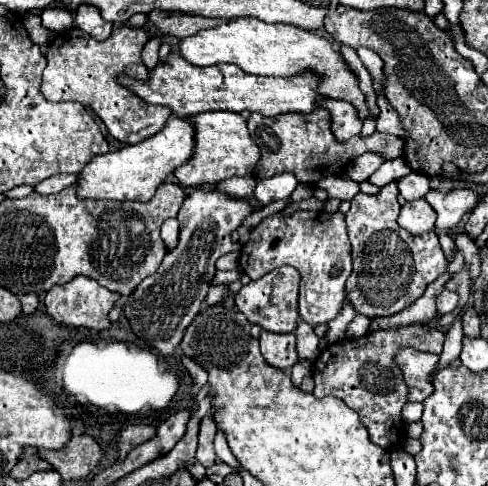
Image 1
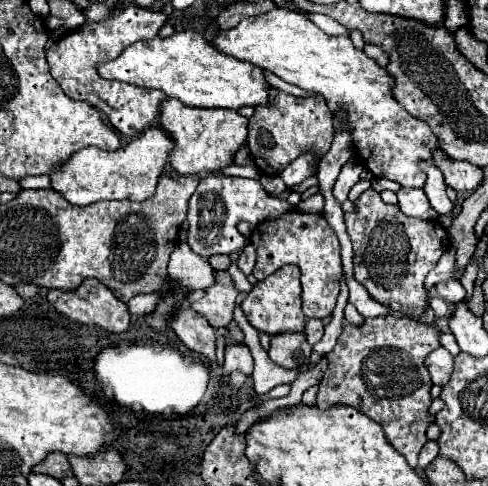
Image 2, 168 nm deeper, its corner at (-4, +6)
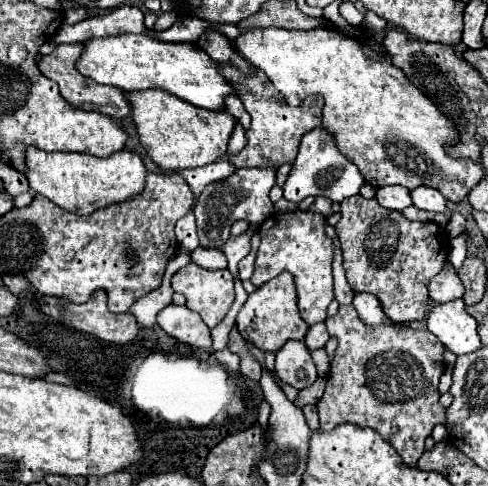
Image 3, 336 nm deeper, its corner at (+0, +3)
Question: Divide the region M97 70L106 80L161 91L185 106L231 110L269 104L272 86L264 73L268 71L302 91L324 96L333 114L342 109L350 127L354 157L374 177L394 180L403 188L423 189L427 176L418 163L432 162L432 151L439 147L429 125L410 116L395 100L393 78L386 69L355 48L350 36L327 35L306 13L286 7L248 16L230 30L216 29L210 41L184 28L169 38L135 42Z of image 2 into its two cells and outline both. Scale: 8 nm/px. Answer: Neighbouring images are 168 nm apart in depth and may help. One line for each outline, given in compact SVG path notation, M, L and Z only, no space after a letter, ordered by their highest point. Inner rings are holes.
M275 7L272 11L240 20L239 24L230 30L216 29L210 44L217 52L250 62L263 71L275 74L284 82L298 86L302 91L324 96L327 107L333 114L338 109L346 113L354 157L370 170L374 177L394 180L403 188L423 189L427 176L425 171L419 169L418 163L432 162L432 151L439 147L437 138L426 122L410 116L403 105L395 100L392 94L393 78L364 51L355 48L350 36L327 35L307 17L306 13L286 7Z
M187 28L169 38L155 37L149 41L135 42L127 46L118 58L101 64L97 70L99 76L106 80L161 91L168 98L197 108L239 110L244 106L268 105L269 89L272 88L262 68L217 52L204 36Z

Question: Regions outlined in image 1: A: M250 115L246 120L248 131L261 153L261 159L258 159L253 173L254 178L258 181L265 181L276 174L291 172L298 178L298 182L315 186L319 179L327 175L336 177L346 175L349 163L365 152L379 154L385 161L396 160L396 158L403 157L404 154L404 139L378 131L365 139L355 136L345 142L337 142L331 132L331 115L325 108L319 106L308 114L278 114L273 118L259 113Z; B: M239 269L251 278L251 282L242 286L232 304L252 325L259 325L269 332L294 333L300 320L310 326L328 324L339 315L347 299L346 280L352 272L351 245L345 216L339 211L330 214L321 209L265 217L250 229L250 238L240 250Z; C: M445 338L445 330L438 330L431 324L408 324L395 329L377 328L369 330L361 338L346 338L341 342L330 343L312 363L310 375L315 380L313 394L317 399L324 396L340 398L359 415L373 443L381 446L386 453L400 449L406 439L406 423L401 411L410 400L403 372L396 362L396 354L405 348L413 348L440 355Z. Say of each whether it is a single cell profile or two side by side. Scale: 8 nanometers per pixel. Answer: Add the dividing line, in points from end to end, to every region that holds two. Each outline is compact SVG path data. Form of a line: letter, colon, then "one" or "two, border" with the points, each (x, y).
A: one
B: two, border (251, 281), (275, 267), (294, 267), (300, 278), (296, 299), (300, 319)
C: one

